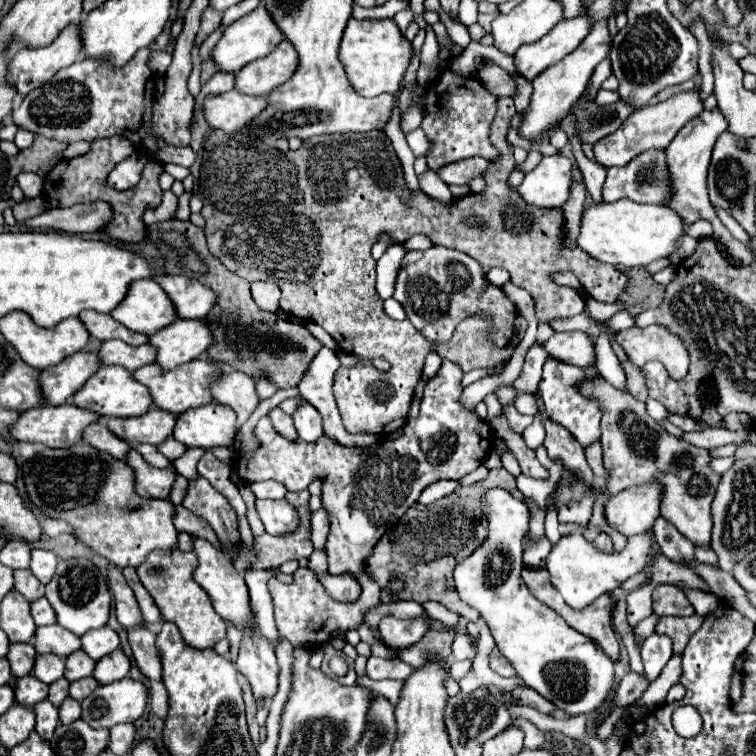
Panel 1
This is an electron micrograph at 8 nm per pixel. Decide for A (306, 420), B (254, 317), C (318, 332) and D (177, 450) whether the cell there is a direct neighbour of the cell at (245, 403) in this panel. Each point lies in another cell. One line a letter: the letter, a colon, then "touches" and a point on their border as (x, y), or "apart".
A: apart
B: touches (243, 371)
C: apart
D: apart

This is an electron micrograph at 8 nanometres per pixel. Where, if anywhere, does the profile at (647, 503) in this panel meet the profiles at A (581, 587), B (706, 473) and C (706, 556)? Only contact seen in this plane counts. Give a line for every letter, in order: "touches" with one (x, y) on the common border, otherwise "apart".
A: touches (637, 533)
B: touches (645, 482)
C: apart

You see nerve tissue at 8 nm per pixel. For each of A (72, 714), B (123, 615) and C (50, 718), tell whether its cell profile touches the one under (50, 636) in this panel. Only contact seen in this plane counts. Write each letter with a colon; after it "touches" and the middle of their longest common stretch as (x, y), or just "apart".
A: apart
B: apart
C: apart

